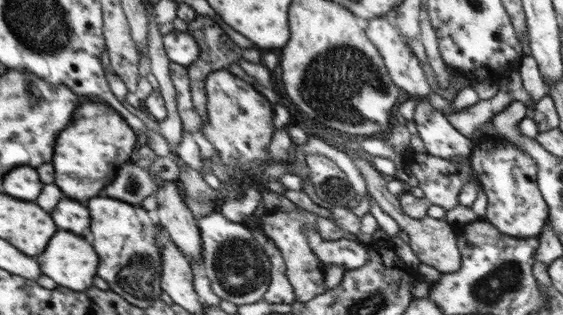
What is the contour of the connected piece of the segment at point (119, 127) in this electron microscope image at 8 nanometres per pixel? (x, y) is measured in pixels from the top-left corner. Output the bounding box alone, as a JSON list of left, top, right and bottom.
[52,104,136,200]

